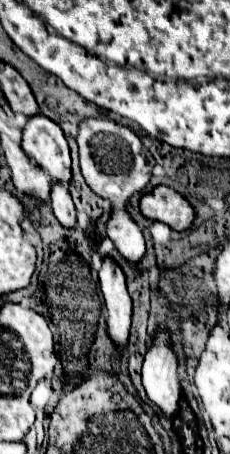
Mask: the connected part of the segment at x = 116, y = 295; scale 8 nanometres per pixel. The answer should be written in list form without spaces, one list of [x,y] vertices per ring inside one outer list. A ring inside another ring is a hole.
[[[105,256],[101,260],[99,284],[107,304],[109,334],[117,344],[117,348],[125,348],[131,326],[131,296],[127,294],[125,274],[111,256]]]

